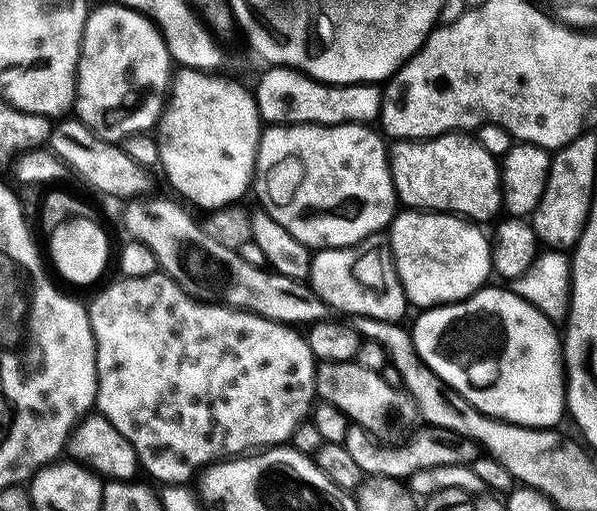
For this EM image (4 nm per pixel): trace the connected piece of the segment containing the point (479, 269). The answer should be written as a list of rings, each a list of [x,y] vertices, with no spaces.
[[[406,208],[394,216],[387,230],[387,244],[410,306],[418,305],[416,308],[424,311],[435,305],[465,301],[483,288],[493,273],[493,255],[490,238],[481,229],[480,224],[456,213]]]

